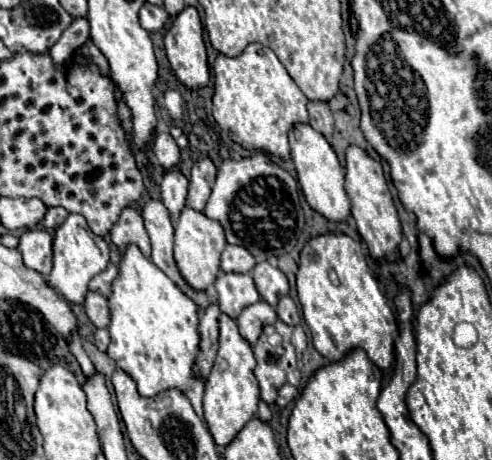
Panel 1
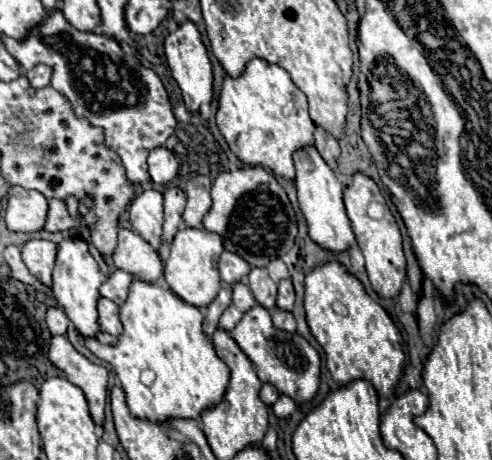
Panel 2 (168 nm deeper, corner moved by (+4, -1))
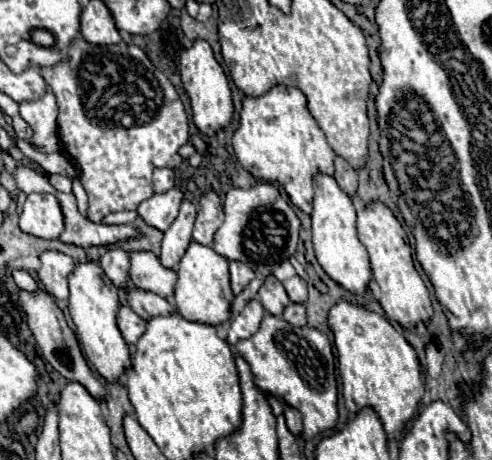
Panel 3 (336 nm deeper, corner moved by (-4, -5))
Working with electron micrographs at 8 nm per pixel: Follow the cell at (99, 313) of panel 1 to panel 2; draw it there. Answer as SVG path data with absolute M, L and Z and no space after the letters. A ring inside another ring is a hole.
M100 298L98 302L98 314L100 314L100 328L104 332L110 332L114 336L120 336L120 306L114 304L108 298Z

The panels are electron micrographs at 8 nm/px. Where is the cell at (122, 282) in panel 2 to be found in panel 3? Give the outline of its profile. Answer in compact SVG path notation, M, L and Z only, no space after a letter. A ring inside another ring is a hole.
M128 288L126 302L144 320L152 318L152 314L170 314L174 310L174 306L166 302L166 298L142 288Z

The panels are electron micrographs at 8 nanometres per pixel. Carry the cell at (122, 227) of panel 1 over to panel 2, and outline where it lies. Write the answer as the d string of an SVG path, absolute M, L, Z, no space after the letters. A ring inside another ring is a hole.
M118 230L118 246L112 258L118 270L124 270L144 282L156 284L158 278L164 274L164 262L160 260L158 250L154 250L134 230Z

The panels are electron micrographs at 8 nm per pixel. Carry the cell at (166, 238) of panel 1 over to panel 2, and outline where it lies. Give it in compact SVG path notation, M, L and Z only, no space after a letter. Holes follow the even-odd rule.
M144 190L138 194L130 208L130 222L134 232L138 232L156 250L162 246L162 224L164 224L164 196L158 190Z

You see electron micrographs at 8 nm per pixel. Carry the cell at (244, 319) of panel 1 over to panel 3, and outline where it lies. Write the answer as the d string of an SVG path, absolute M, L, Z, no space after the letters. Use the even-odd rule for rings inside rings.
M264 314L260 328L250 338L240 340L234 346L234 352L240 354L252 368L256 386L262 392L276 394L288 406L300 410L304 418L304 438L310 440L318 432L336 426L336 376L334 376L334 356L328 338L320 330L308 326L294 328L292 324Z

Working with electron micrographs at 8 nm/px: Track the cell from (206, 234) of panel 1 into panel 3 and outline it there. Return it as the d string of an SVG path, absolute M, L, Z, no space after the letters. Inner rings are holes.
M190 242L186 254L182 256L178 264L178 282L174 286L174 298L176 298L176 310L184 314L184 318L204 324L224 324L228 320L230 302L234 298L228 278L228 260L214 252L212 246L204 246L198 242Z

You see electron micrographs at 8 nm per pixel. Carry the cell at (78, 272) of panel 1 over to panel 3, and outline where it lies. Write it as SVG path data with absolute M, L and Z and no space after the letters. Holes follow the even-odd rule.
M88 260L76 264L72 274L68 276L70 296L68 296L68 312L72 322L76 324L78 342L86 354L86 358L94 364L94 368L106 380L118 380L124 374L124 366L130 362L128 344L124 342L118 326L116 326L116 310L120 306L118 290L104 284L104 270L100 262Z

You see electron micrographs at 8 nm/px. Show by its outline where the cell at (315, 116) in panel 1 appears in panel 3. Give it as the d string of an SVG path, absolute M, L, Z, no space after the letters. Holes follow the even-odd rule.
M336 156L334 158L334 178L336 182L340 184L340 188L346 192L346 194L354 194L356 192L356 186L358 186L358 176L356 176L356 170L342 158L342 156Z

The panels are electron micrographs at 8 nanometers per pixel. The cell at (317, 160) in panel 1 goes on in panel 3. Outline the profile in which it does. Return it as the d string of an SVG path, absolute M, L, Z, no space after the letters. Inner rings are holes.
M318 172L314 176L314 204L312 204L312 242L316 258L326 274L340 286L354 294L364 294L368 282L372 280L370 260L364 244L356 234L356 210L350 196L338 186L334 176Z

